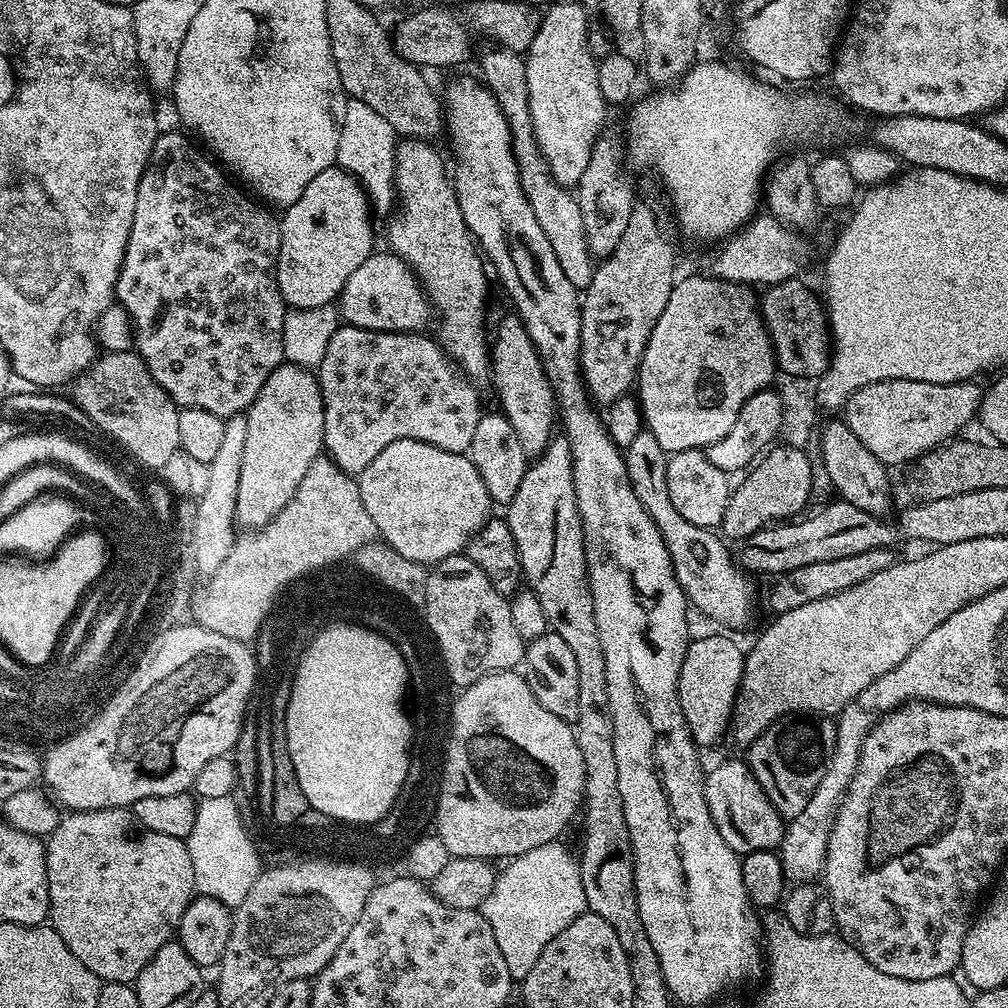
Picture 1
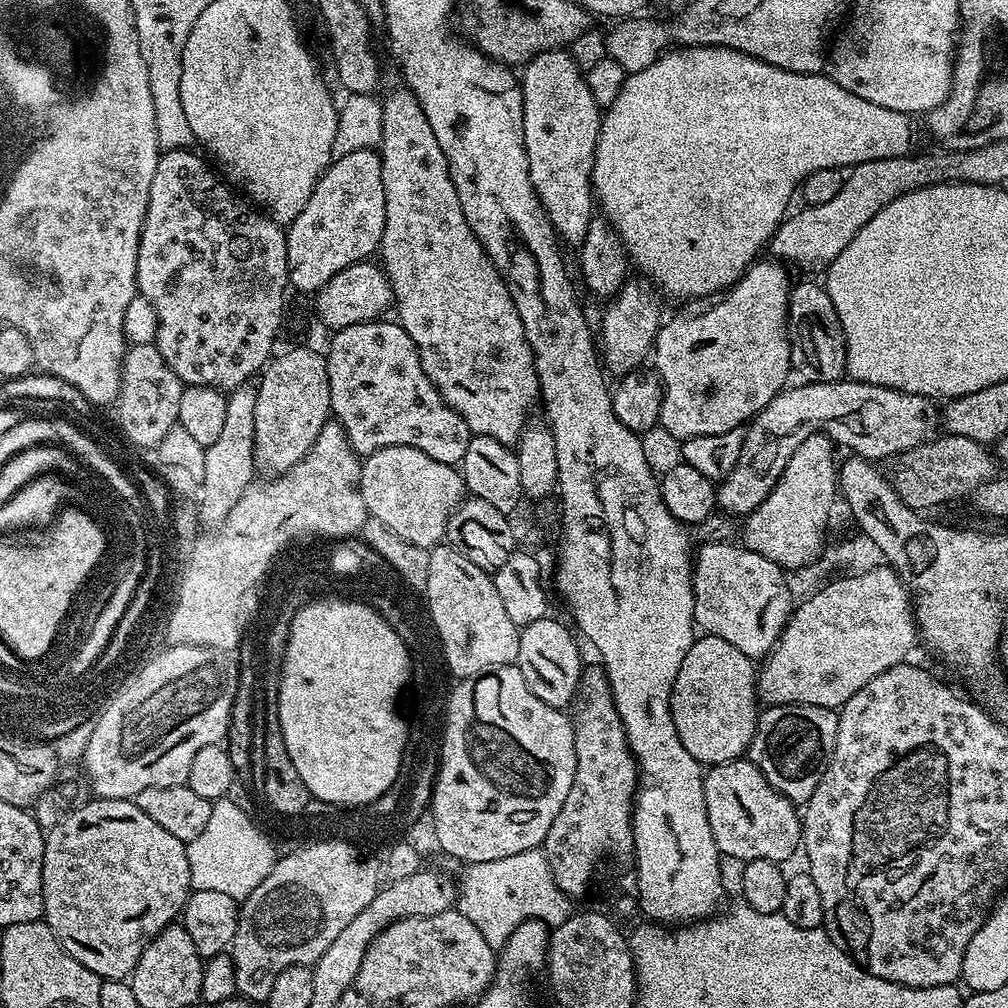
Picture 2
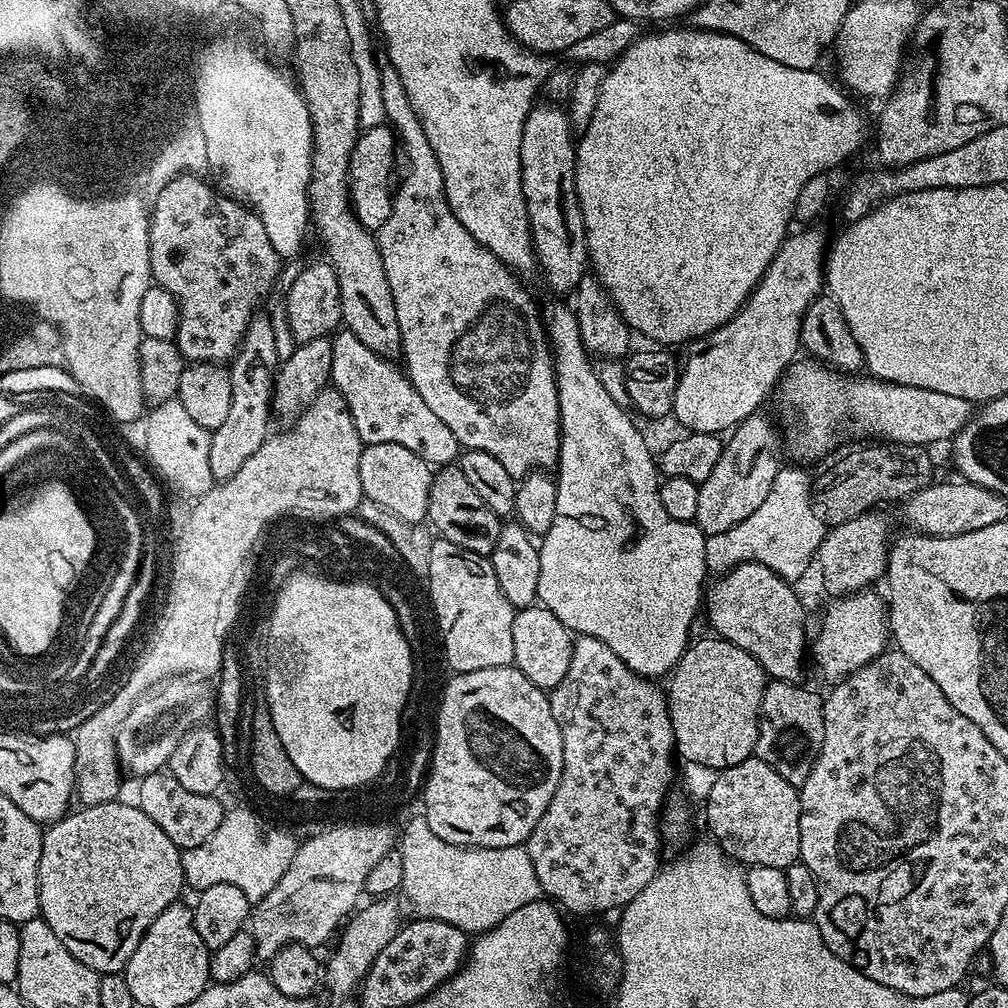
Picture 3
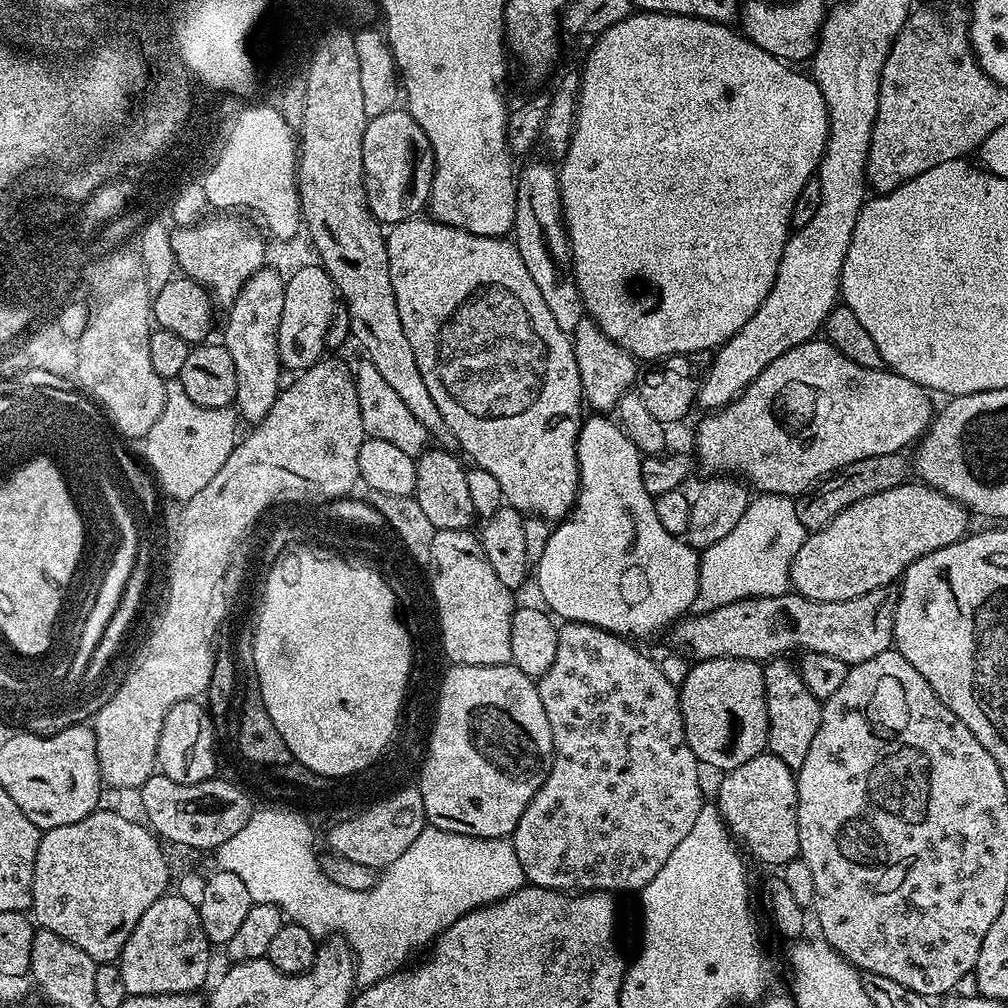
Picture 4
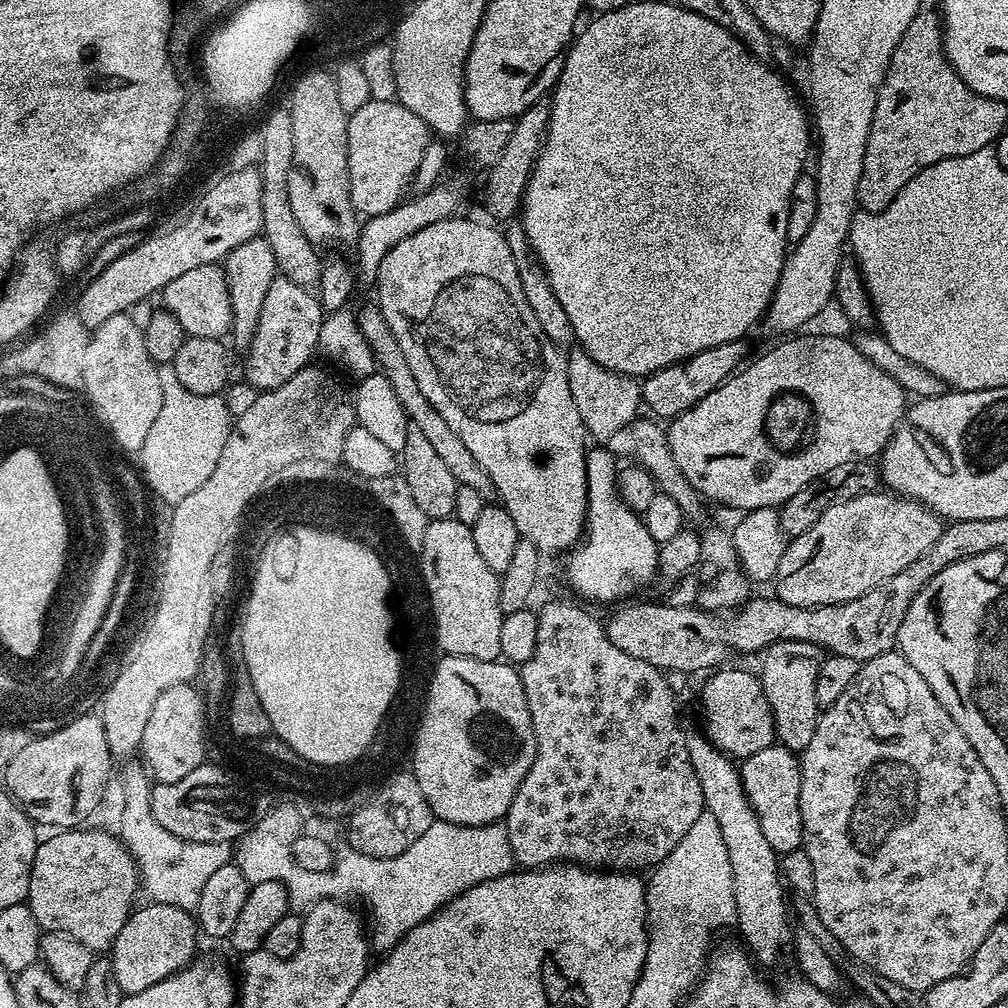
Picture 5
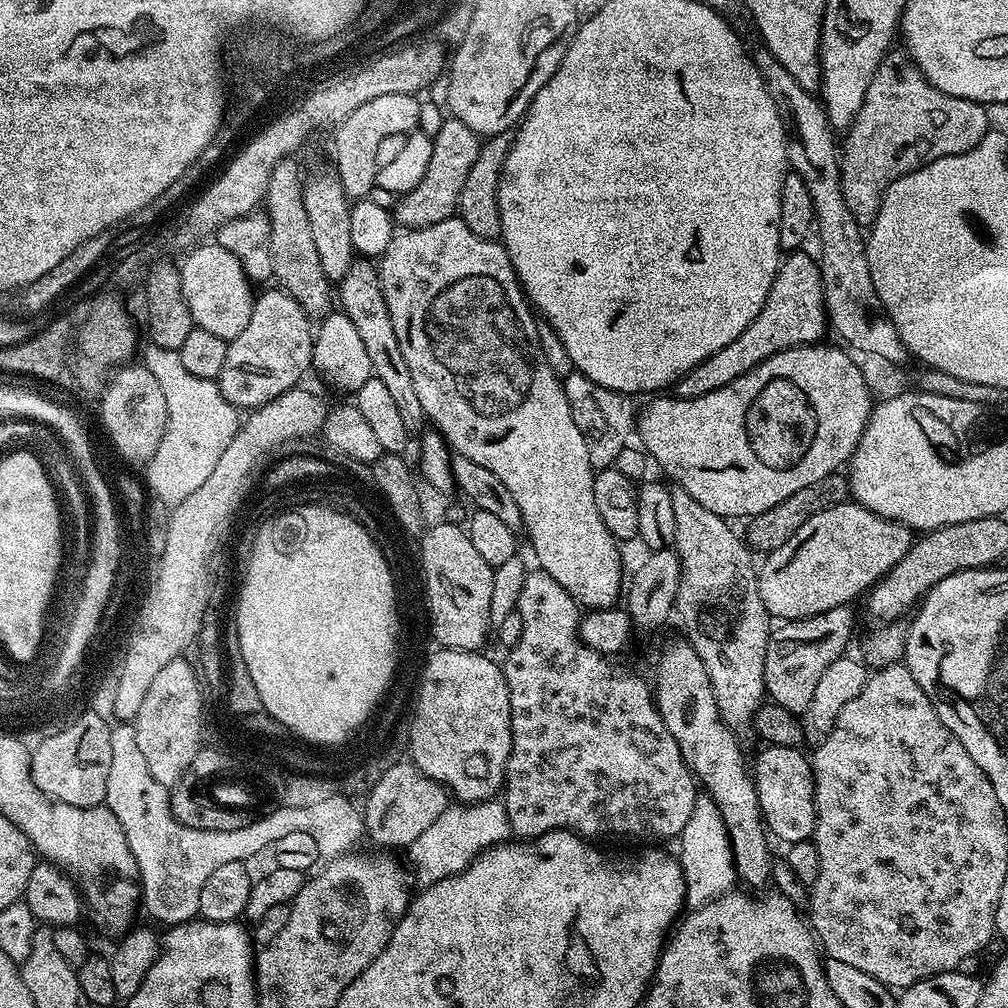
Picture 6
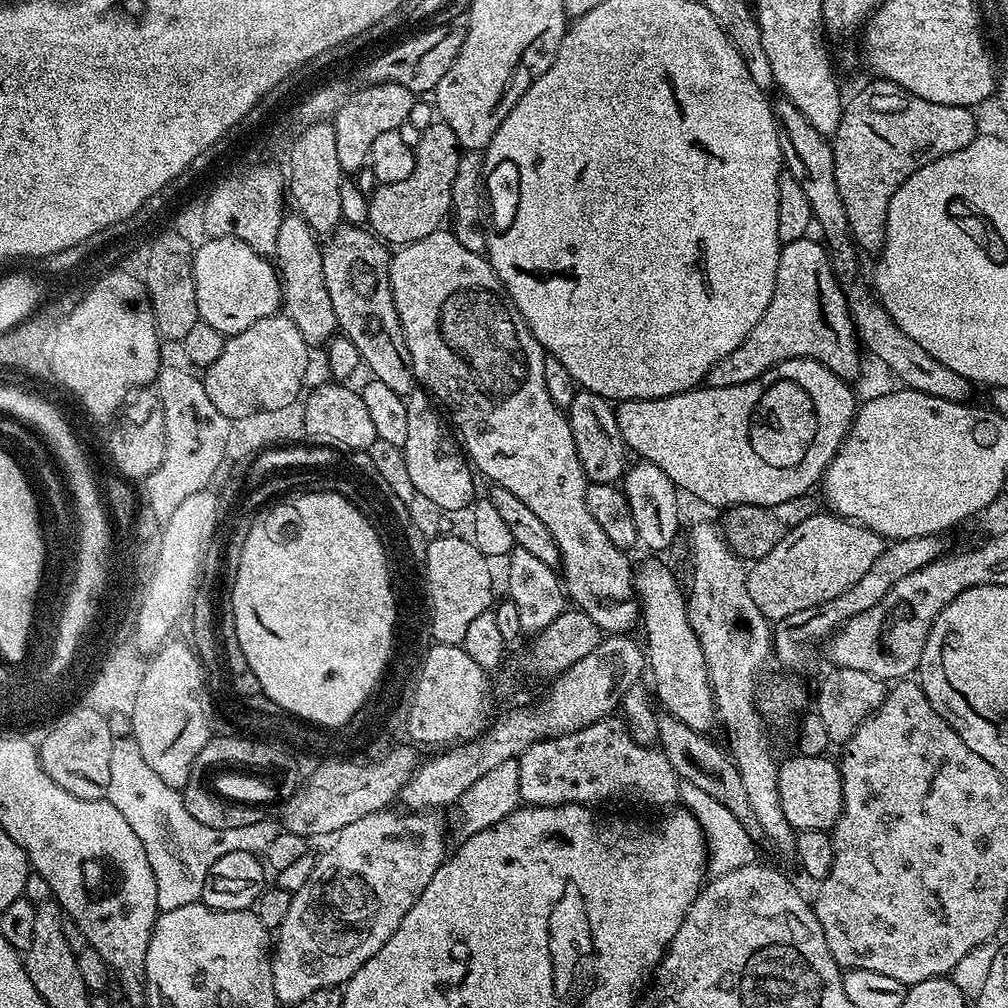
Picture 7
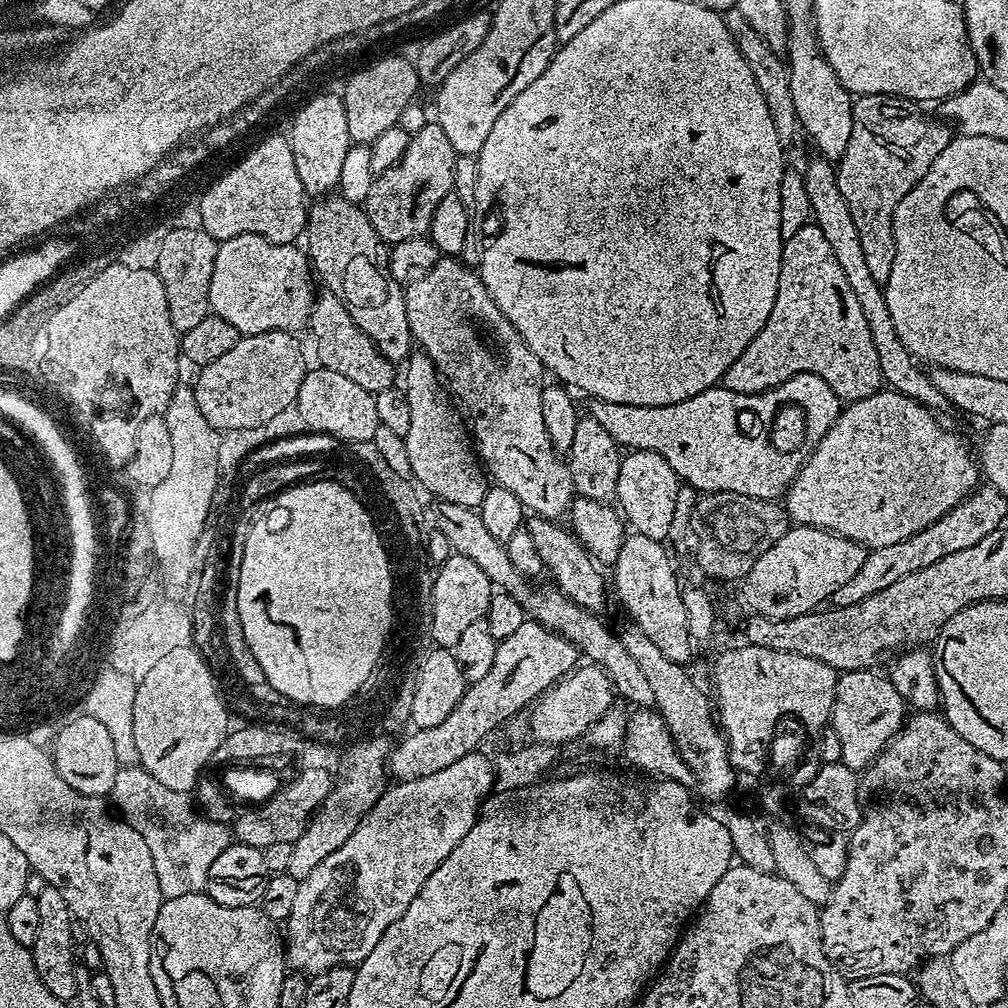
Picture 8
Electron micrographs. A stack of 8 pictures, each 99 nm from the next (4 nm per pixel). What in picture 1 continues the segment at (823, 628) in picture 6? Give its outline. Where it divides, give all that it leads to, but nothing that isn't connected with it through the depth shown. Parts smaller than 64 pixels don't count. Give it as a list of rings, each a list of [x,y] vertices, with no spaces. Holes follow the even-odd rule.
[[[793,714],[784,716],[781,720],[775,720],[754,743],[747,745],[746,763],[752,769],[756,781],[762,786],[766,798],[770,798],[774,810],[778,810],[778,814],[783,816],[785,821],[798,818],[798,814],[802,814],[806,802],[810,802],[818,782],[822,782],[822,774],[826,774],[828,759],[830,754],[834,754],[835,741],[836,721],[833,717]]]

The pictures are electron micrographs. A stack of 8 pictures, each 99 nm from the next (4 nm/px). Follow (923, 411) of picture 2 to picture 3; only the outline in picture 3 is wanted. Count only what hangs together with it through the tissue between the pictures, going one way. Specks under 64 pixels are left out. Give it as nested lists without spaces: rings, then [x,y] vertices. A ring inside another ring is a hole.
[[[757,414],[748,416],[731,429],[722,450],[722,458],[718,458],[710,478],[706,478],[706,482],[702,482],[698,490],[698,514],[694,524],[705,537],[722,534],[730,530],[730,526],[738,526],[738,522],[742,522],[742,518],[750,518],[750,514],[754,514],[754,510],[762,506],[766,494],[770,494],[770,486],[774,486],[774,478],[782,467],[782,461],[779,460],[780,452],[782,456],[782,440],[781,437],[780,440],[776,437],[777,425],[773,424],[764,417],[764,414]]]

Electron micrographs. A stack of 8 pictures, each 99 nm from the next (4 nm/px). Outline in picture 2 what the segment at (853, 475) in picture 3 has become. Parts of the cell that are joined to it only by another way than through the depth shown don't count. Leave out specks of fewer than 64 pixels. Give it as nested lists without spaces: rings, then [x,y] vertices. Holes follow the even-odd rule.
[[[938,436],[892,457],[890,461],[892,469],[887,469],[886,475],[891,480],[898,498],[902,498],[906,506],[928,510],[924,508],[936,508],[947,500],[958,499],[959,496],[969,497],[978,486],[997,475],[997,461],[985,445],[961,436]]]

